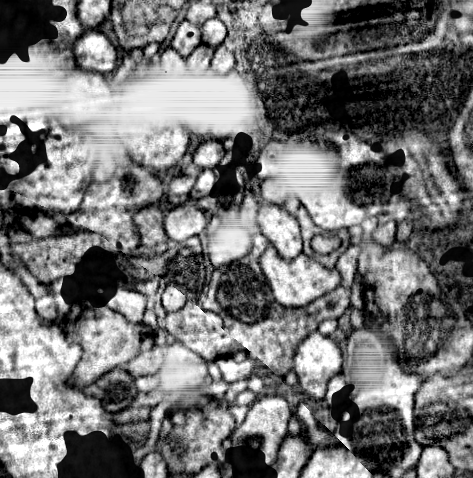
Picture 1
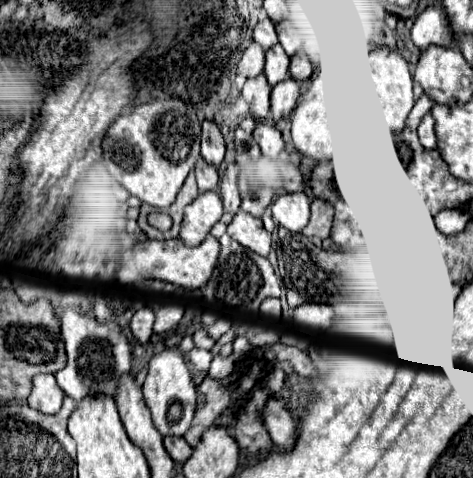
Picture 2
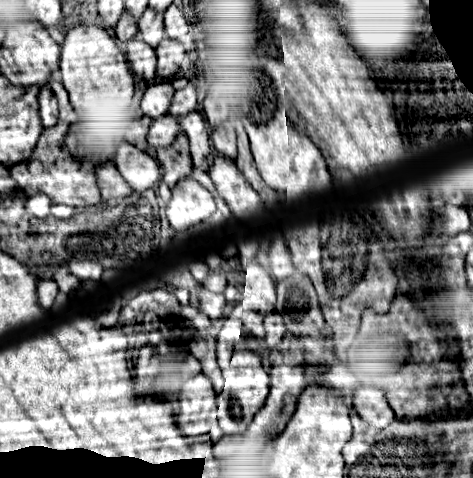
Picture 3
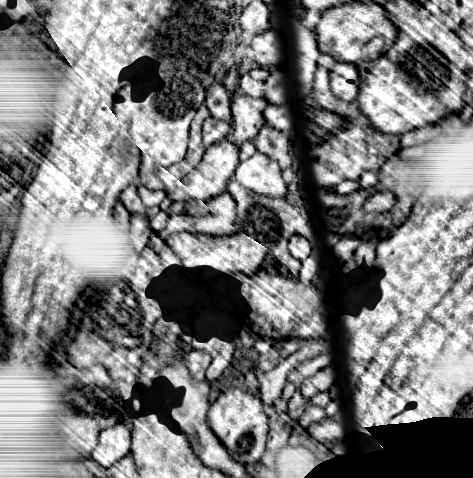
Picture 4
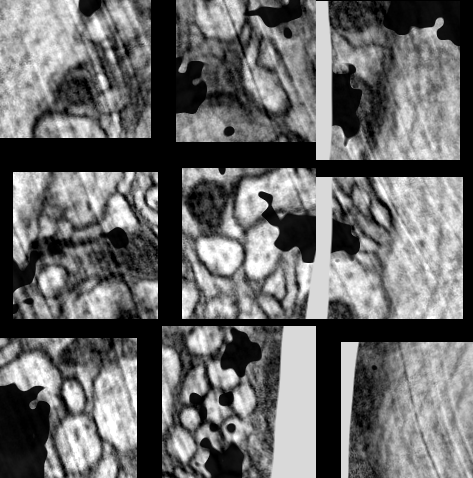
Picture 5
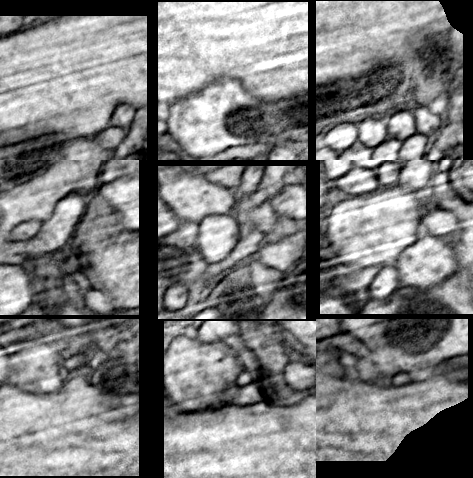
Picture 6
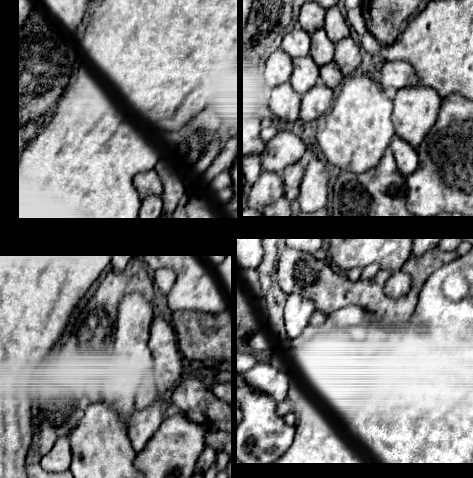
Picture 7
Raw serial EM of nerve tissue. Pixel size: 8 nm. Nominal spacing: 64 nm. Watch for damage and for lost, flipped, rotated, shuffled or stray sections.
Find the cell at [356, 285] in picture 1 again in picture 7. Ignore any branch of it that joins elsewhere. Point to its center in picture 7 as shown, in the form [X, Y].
[198, 286]

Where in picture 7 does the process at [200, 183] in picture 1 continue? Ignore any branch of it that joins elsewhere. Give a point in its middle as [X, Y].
[268, 190]

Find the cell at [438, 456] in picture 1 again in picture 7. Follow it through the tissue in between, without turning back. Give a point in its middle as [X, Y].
[60, 458]

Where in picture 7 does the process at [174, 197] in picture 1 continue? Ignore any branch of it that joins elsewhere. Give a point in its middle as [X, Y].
[293, 174]

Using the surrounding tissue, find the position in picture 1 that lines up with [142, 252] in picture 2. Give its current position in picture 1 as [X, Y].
[338, 276]

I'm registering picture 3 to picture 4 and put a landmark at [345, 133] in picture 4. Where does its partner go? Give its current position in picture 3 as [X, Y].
[57, 157]

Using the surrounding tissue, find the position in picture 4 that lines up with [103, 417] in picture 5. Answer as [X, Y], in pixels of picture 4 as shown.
[306, 55]

